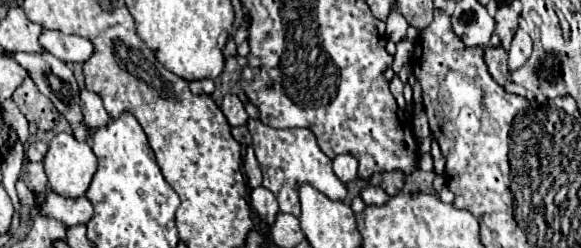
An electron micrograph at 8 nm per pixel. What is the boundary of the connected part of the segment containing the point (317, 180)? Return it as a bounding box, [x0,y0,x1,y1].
[246,118,346,216]

